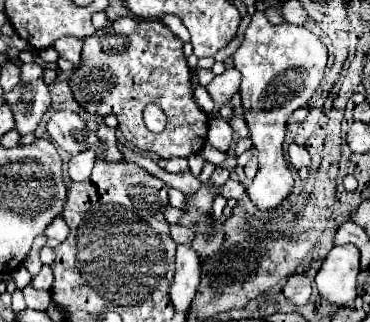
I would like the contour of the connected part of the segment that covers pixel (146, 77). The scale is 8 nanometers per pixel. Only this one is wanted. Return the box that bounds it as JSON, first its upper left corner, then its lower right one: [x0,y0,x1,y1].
[71,17,209,159]

